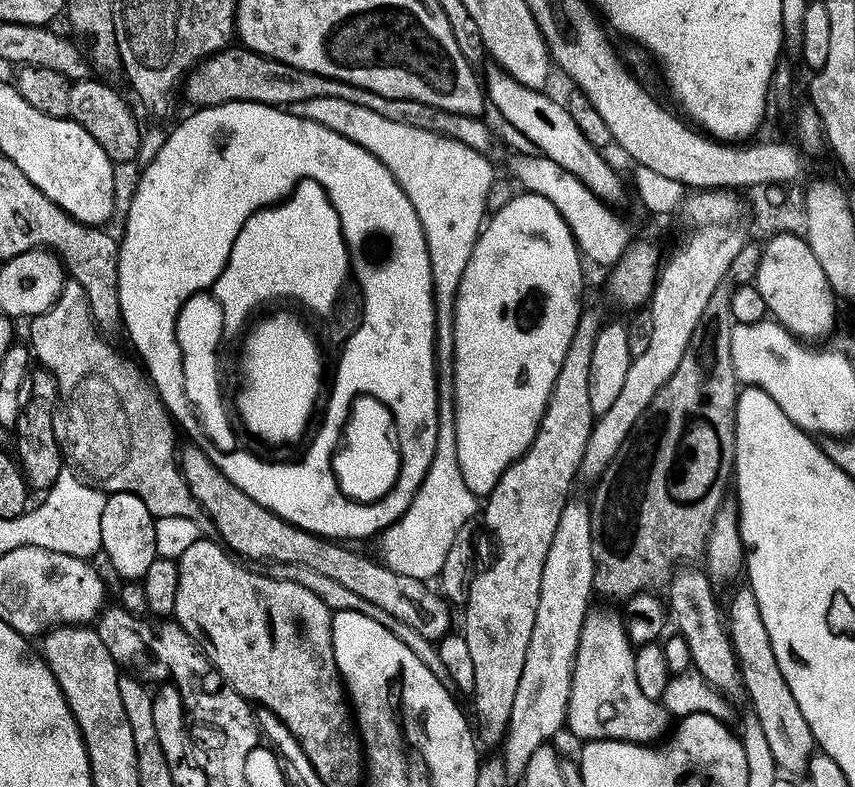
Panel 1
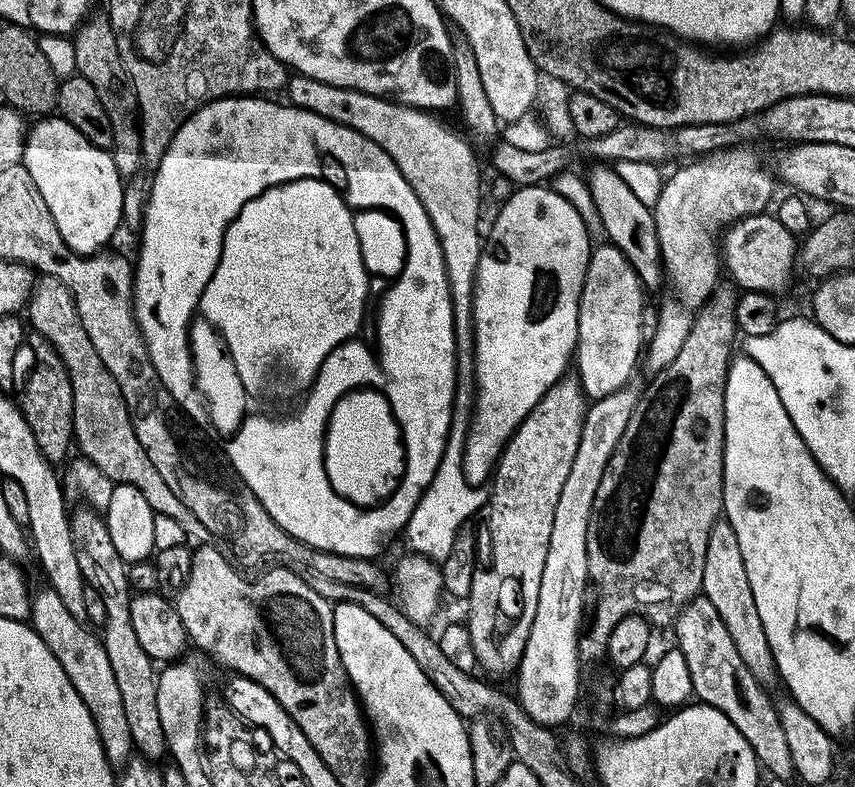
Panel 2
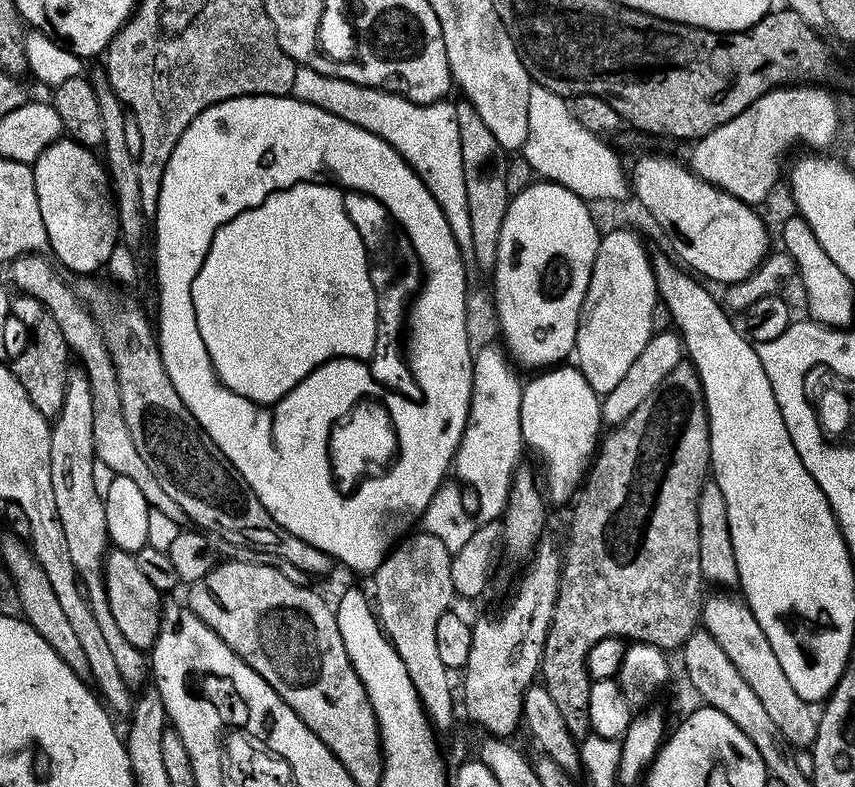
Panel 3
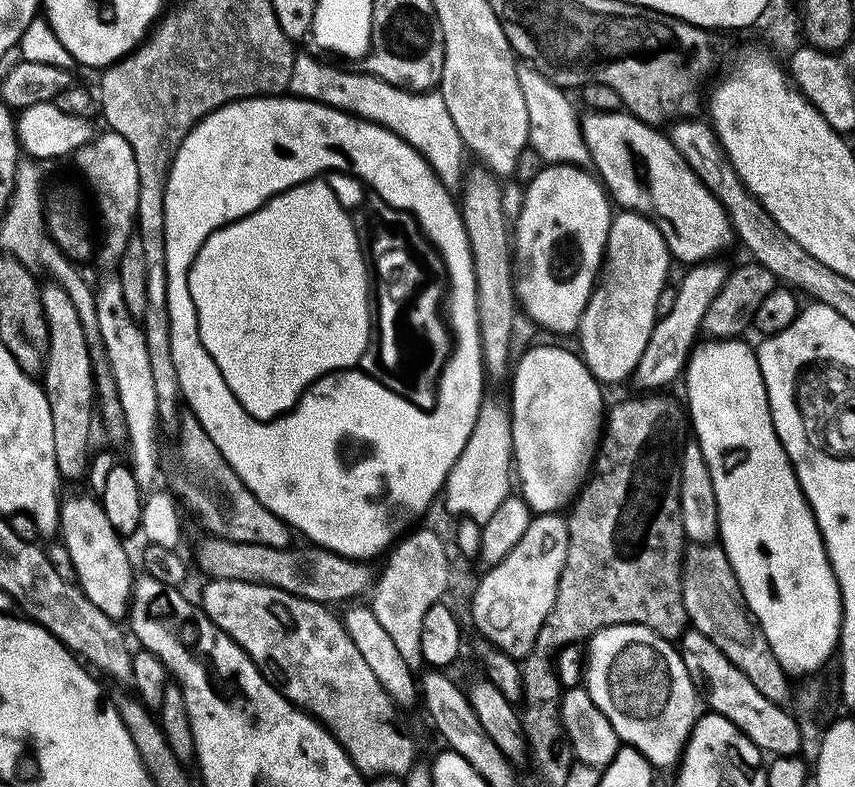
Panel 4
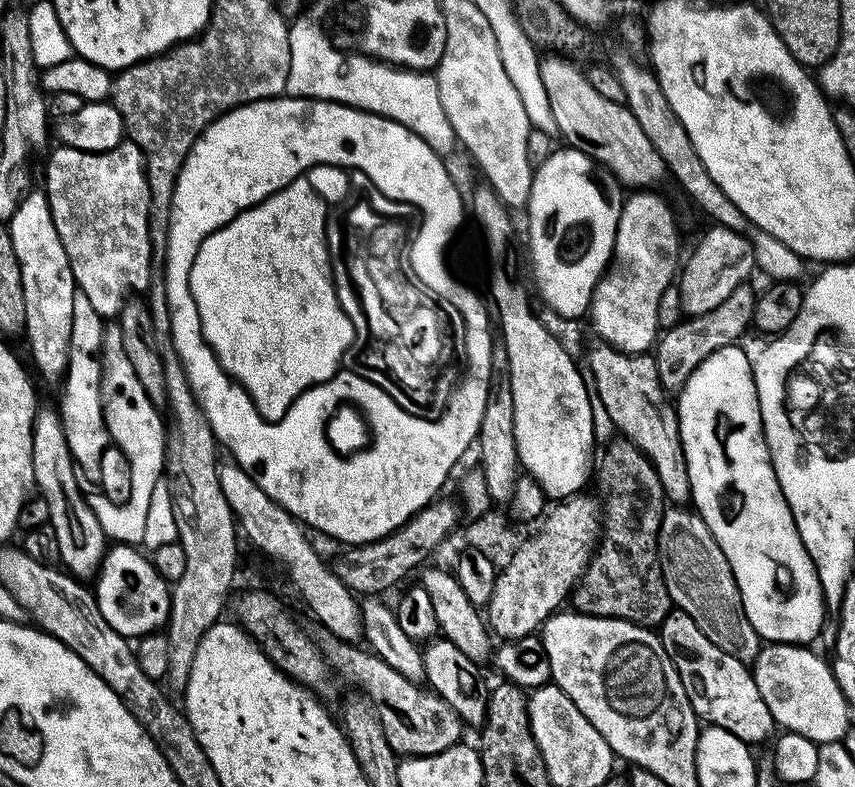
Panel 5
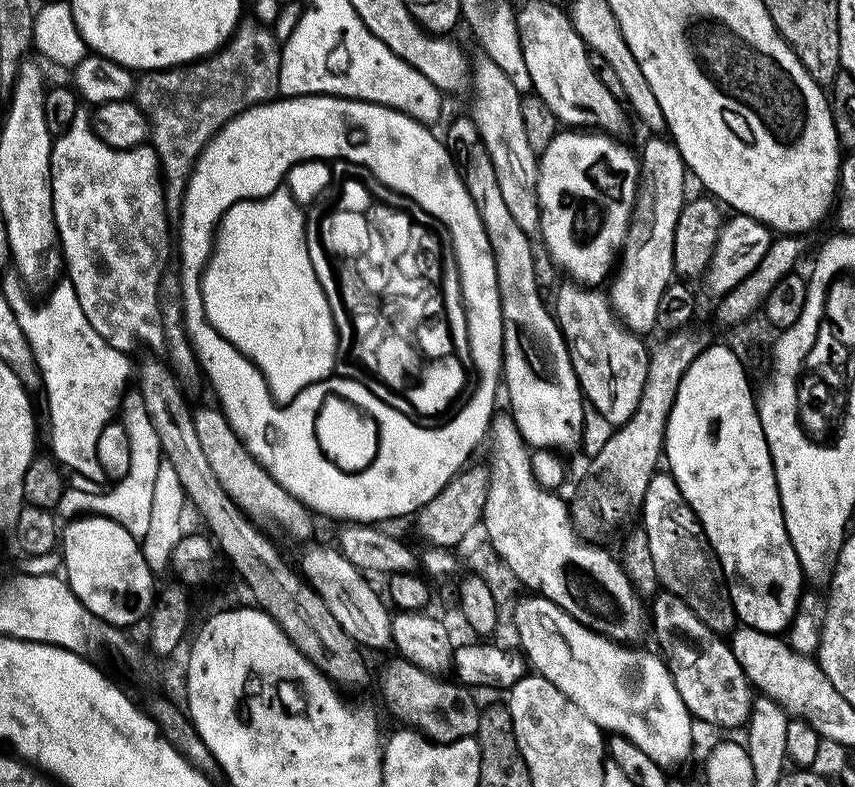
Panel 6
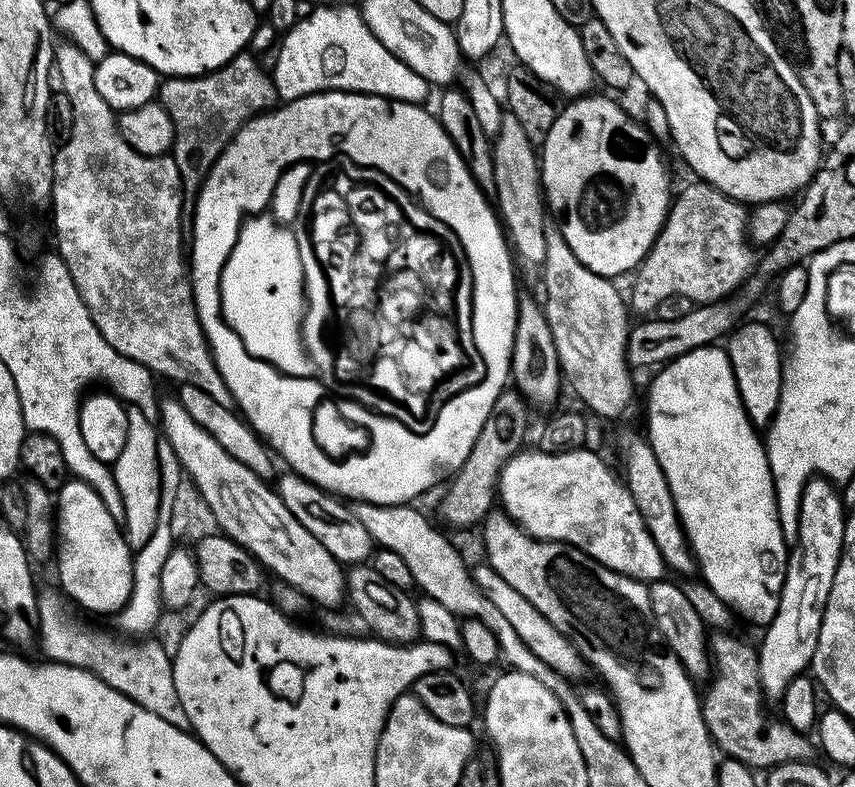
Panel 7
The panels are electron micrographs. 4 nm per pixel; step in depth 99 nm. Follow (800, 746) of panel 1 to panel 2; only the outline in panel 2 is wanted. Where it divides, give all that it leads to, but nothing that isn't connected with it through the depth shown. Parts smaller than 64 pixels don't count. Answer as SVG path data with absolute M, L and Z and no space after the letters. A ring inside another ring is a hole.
M726 519L714 522L710 529L710 539L706 542L706 566L702 570L702 595L710 598L714 610L722 614L722 622L726 622L726 631L738 650L742 662L746 662L746 670L754 674L761 684L768 686L778 673L774 654L770 650L770 642L766 642L766 630L762 630L762 618L758 618L758 605L754 603L754 590L750 590L750 578L746 578L746 562L742 562L742 550L738 550L738 534L734 534L734 526Z

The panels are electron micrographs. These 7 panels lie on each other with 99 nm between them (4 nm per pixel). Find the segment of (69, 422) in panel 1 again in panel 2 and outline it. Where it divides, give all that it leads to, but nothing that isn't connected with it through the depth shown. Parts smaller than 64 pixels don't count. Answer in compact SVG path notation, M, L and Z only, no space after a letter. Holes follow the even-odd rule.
M41 275L33 283L32 297L26 305L27 312L26 320L31 331L56 347L70 374L70 386L74 394L72 434L78 452L80 448L79 455L96 466L115 485L132 484L142 490L146 502L150 502L157 516L173 515L177 511L175 508L178 508L177 501L170 486L166 486L162 479L162 474L154 470L154 462L150 462L148 452L142 450L138 434L134 434L134 426L130 422L126 402L118 390L118 382L114 382L110 370L102 366L102 358L98 358L98 350L94 350L82 326L76 297L66 290L66 286L62 286L62 282L58 282L58 278Z

